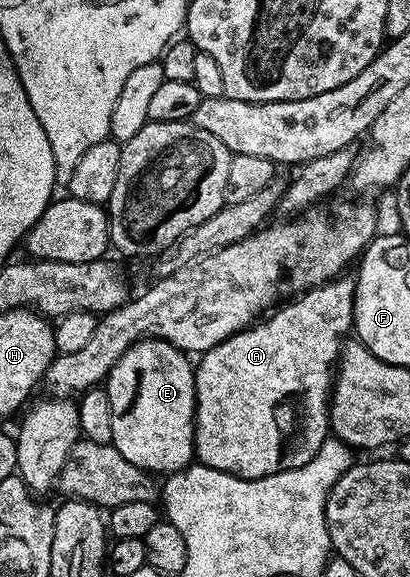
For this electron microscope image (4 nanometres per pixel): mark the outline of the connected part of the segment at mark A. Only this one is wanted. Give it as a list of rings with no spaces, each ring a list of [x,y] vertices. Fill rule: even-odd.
[[[338,276],[331,282],[325,282],[322,286],[314,286],[312,290],[306,290],[296,295],[295,300],[281,304],[286,304],[286,306],[278,305],[264,320],[258,321],[252,326],[246,326],[245,329],[231,335],[227,340],[215,344],[215,348],[200,355],[193,375],[197,389],[193,453],[200,465],[215,468],[219,472],[234,474],[237,478],[266,478],[291,468],[303,468],[303,464],[307,464],[307,460],[311,460],[319,452],[319,448],[331,434],[329,429],[329,399],[331,387],[335,382],[335,367],[341,356],[341,347],[347,338],[345,333],[350,333],[353,330],[353,287],[355,282],[352,277],[345,277]]]

